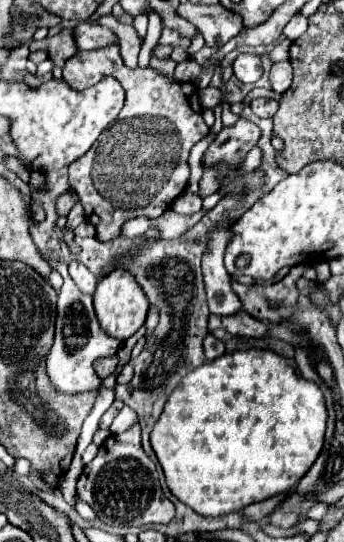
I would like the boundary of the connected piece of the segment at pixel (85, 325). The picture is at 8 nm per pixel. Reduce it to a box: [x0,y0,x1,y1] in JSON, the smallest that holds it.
[41,254,119,394]

